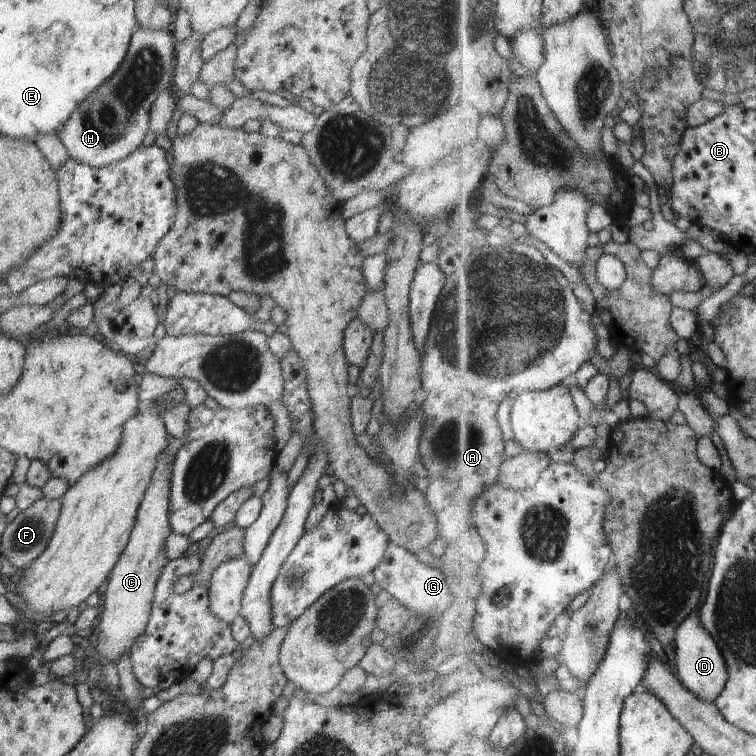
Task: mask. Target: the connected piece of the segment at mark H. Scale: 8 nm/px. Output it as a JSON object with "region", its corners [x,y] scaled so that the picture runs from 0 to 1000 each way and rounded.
{"region":[[[181,34],[175,44],[167,77],[143,108],[124,119],[85,161],[75,180],[90,200],[93,210],[132,222],[156,214],[188,192],[196,177],[198,147],[204,134],[228,114],[233,95],[230,60],[233,52],[224,40],[193,40]]]}

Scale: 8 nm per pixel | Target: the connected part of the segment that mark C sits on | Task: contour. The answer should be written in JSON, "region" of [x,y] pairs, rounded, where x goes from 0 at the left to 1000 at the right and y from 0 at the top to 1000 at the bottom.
{"region":[[[214,599],[209,606],[206,622],[201,627],[201,638],[185,664],[180,690],[172,706],[172,714],[164,730],[148,753],[136,787],[135,806],[130,831],[130,853],[127,860],[132,868],[134,878],[153,877],[160,868],[172,860],[180,844],[190,836],[206,769],[212,765],[214,754],[224,745],[220,737],[220,712],[225,709],[226,698],[222,693],[222,672],[225,669],[225,632],[228,632],[228,614],[230,603]]]}

